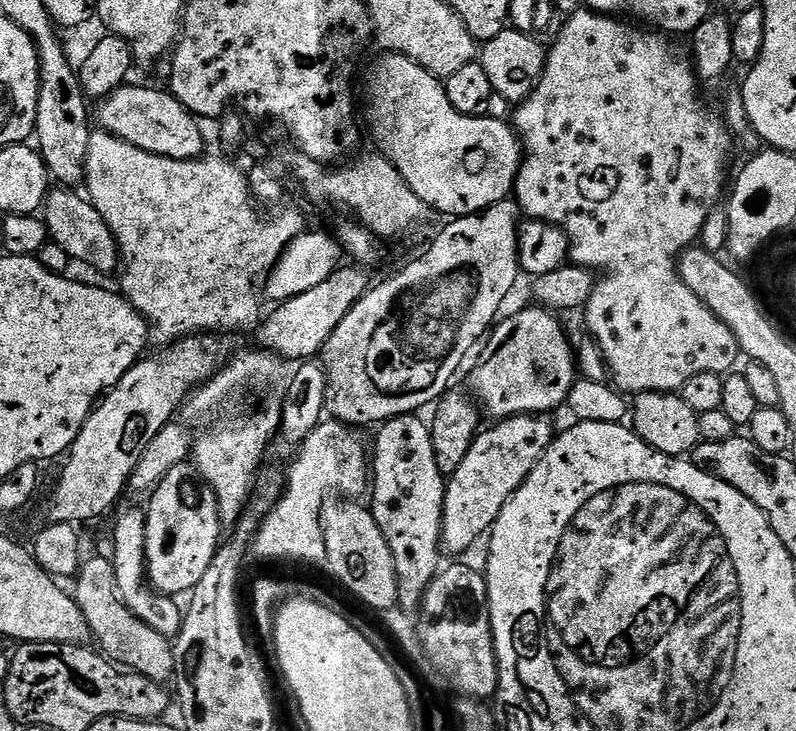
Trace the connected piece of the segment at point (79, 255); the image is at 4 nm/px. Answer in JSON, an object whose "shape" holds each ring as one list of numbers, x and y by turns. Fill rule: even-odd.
{"shape":[[56,186,49,191,42,209,42,219,48,225,51,243,62,246,66,254,77,265,85,264,96,272,115,273,121,267,120,247,116,245,116,235,110,230,106,218,98,214,92,201,80,196,79,191,68,186],[116,268,116,269,115,269]]}

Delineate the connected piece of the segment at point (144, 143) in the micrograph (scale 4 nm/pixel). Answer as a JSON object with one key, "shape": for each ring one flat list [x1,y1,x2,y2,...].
{"shape":[[121,86,99,101,100,109,97,112,95,109,94,120,103,131,155,156,199,160,205,155,204,136,200,133,201,121,188,112,182,102,174,99,171,91,128,87]]}

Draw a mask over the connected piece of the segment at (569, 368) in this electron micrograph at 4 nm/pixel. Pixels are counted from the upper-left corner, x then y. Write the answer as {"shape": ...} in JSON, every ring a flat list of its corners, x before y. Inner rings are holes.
{"shape":[[531,307,514,313,509,320,501,319,491,329,468,376,467,391,497,421,510,416,552,414,559,404,561,407,567,401,578,379,574,344,560,325,561,317,546,308]]}

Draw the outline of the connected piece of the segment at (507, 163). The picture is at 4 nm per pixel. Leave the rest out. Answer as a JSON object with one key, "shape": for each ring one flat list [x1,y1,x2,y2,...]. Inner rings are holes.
{"shape":[[380,54,373,62,368,72,368,116,380,120,379,151,383,157,397,168,410,190,414,190,433,213,448,216,444,218,476,216,513,195,522,159,522,145,515,127,492,120,491,115,467,116,454,110,441,77,431,76,410,58]]}

